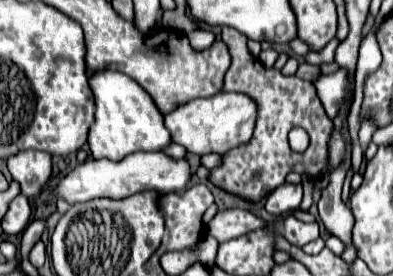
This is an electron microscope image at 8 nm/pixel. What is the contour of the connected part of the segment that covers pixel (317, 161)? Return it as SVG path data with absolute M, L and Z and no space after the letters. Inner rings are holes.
M222 28L222 40L232 56L232 64L224 76L222 92L242 92L250 96L258 104L258 120L250 142L224 152L220 156L220 164L210 170L208 180L220 190L242 200L260 202L272 190L282 186L290 172L308 174L310 178L314 178L316 174L320 176L322 168L326 168L328 142L330 132L334 132L334 124L322 110L322 104L316 98L316 90L306 80L284 76L280 70L274 68L264 68L262 62L250 54L250 50L246 48L246 36L238 30ZM294 126L300 126L310 134L310 146L304 152L292 152L292 148L288 146L288 132Z

